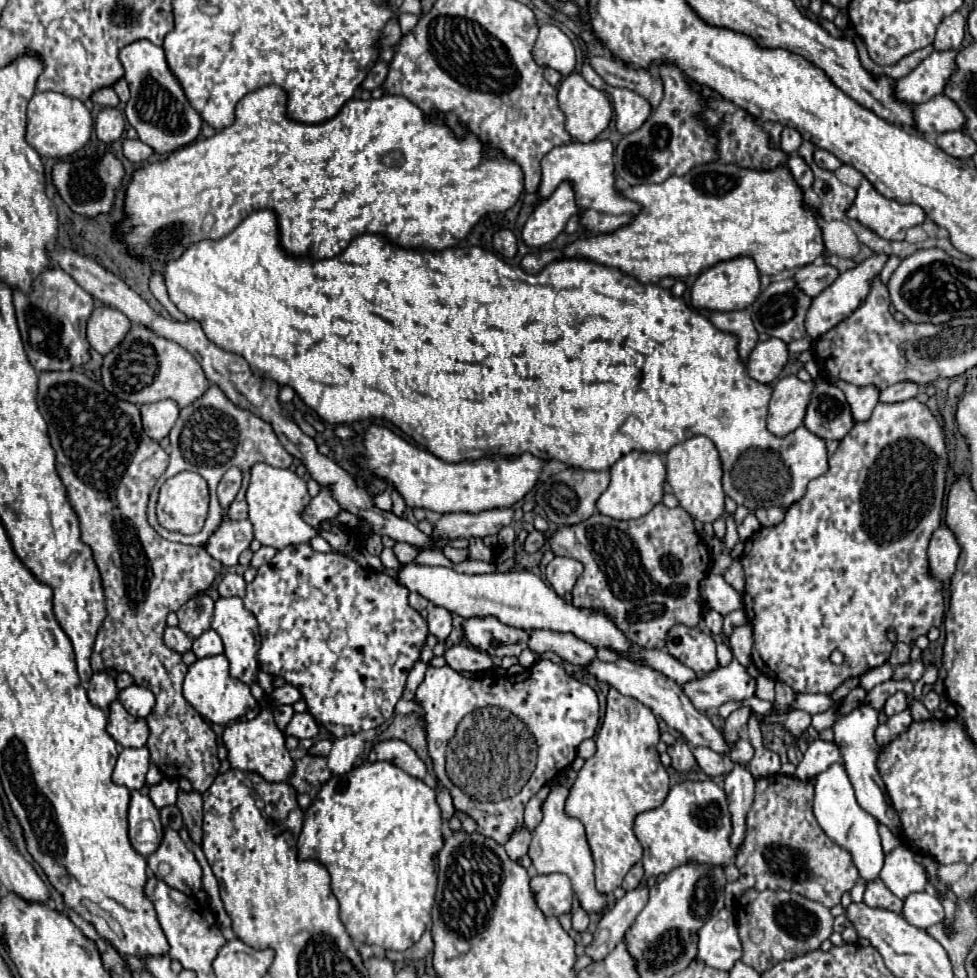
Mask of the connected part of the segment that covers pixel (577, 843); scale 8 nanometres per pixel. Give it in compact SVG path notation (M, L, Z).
M551 783L551 793L543 803L543 821L533 831L529 857L531 857L537 873L565 873L571 879L573 891L575 891L581 907L587 913L607 913L615 905L615 899L611 895L603 895L595 889L593 857L591 857L589 843L585 839L585 827L581 825L581 821L567 817L563 811L567 795L569 795L569 787Z

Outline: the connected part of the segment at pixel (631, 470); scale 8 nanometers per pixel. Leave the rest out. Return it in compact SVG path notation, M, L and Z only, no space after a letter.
M631 451L623 455L613 467L611 467L611 483L607 491L597 499L597 511L613 517L613 519L637 519L647 515L663 497L663 483L665 483L665 463L661 455L657 453L643 453L643 451Z

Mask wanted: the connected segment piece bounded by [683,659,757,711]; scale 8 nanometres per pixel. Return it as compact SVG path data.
M733 659L727 667L719 667L717 671L687 683L683 691L699 711L707 711L727 701L751 699L755 695L755 687L757 681L737 659Z

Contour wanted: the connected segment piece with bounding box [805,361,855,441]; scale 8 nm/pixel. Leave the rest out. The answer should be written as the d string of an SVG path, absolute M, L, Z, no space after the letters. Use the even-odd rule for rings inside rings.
M811 361L805 367L813 373L815 379L815 391L807 407L805 427L825 441L833 441L833 439L841 441L855 425L849 403L845 401L841 389L833 387L829 381L825 381L819 375L819 371L811 369L813 367Z

